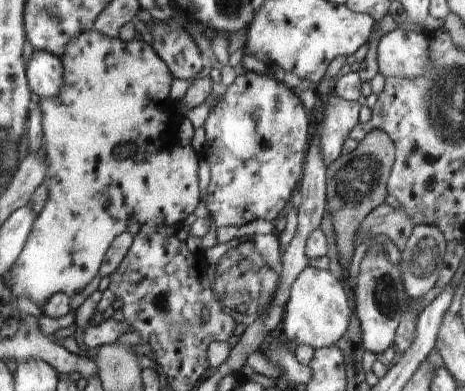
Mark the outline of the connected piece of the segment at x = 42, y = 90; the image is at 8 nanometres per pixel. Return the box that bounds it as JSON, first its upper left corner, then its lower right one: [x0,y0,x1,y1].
[28,51,62,99]

